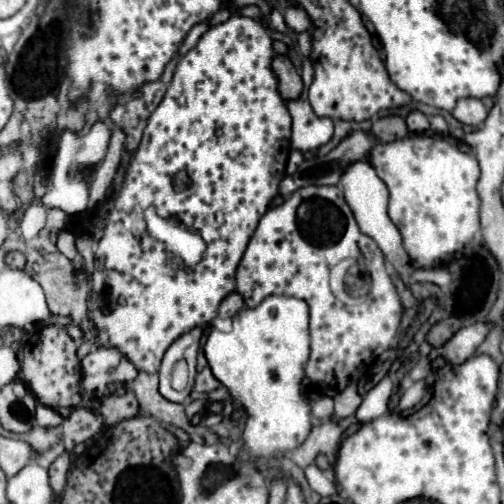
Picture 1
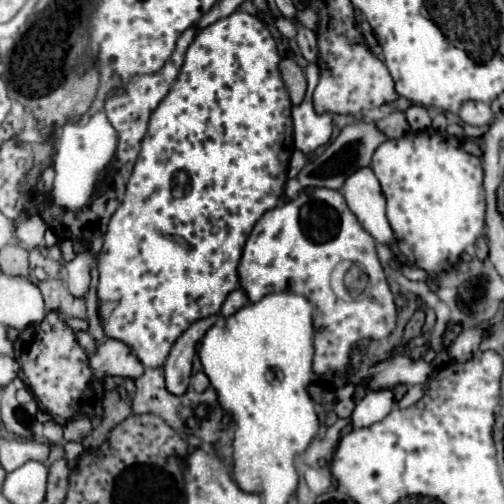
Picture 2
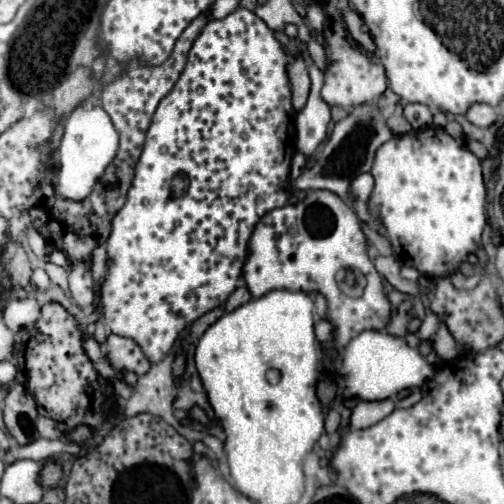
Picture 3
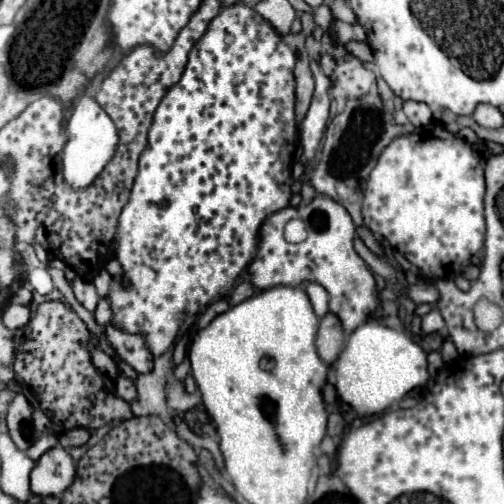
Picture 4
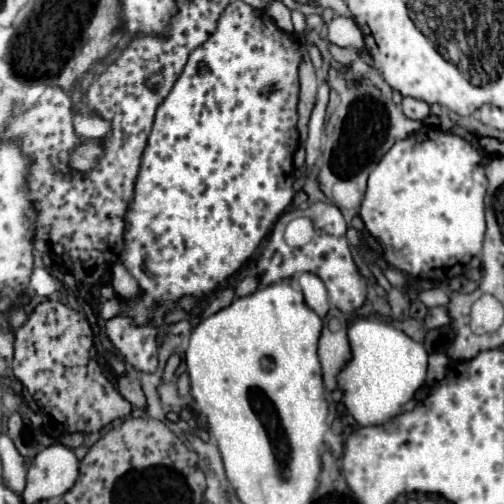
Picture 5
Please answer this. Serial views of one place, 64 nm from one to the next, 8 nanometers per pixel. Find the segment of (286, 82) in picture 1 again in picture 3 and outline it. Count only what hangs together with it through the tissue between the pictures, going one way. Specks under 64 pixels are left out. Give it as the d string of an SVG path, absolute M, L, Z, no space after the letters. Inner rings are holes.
M296 58L294 62L290 62L286 66L286 74L290 80L290 88L292 88L292 104L294 110L300 110L306 104L308 92L310 92L310 80L308 80L308 70L302 58Z

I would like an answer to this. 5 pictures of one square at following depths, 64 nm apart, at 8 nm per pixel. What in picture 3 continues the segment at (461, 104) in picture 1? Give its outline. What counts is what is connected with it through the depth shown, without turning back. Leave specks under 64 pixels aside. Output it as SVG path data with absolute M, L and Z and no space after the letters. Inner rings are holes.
M472 104L464 116L466 116L474 126L482 126L482 128L484 128L484 126L492 126L492 124L496 122L496 118L498 118L496 110L494 110L490 104Z

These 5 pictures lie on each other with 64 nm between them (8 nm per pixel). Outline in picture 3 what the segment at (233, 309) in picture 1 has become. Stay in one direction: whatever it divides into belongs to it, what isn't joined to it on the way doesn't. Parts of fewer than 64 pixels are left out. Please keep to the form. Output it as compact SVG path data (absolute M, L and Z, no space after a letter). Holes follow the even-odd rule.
M240 286L240 288L236 288L236 290L230 294L230 298L226 300L224 308L226 308L226 312L232 312L232 308L238 308L240 304L246 304L248 300L250 300L250 292L248 292L248 288Z

